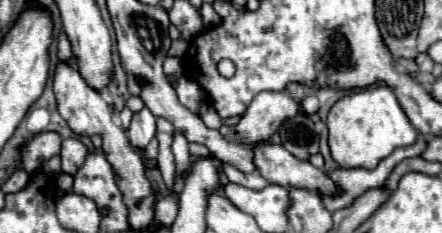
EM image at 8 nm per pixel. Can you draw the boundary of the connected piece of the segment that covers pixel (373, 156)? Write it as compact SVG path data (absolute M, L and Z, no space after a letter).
M386 85L344 95L332 105L326 125L330 151L340 167L374 169L394 149L412 145L416 141L416 129L408 121L394 91Z

